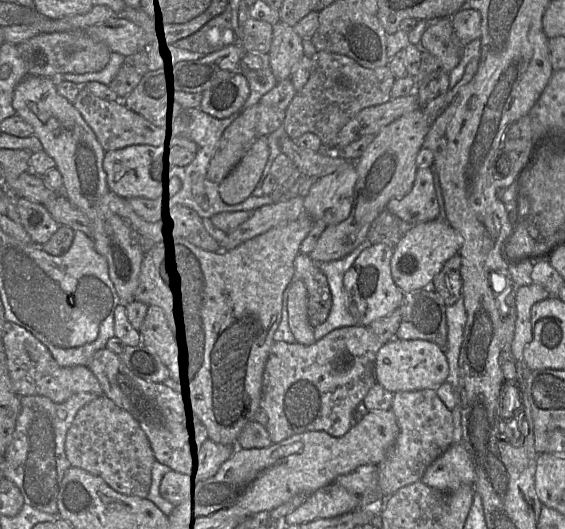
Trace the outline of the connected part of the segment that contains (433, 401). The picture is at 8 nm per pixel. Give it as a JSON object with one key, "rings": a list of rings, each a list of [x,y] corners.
{"rings":[[[433,389],[399,391],[393,394],[390,409],[399,426],[399,434],[385,458],[377,465],[378,491],[360,496],[358,508],[382,502],[401,488],[421,480],[426,469],[440,457],[454,440],[454,422],[449,410]]]}

